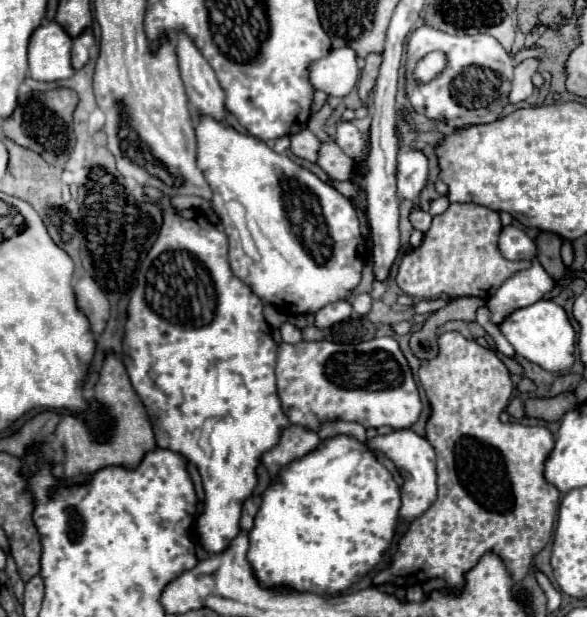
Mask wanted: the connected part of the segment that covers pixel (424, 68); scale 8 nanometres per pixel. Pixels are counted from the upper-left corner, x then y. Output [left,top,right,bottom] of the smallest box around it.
[415,52,445,82]

